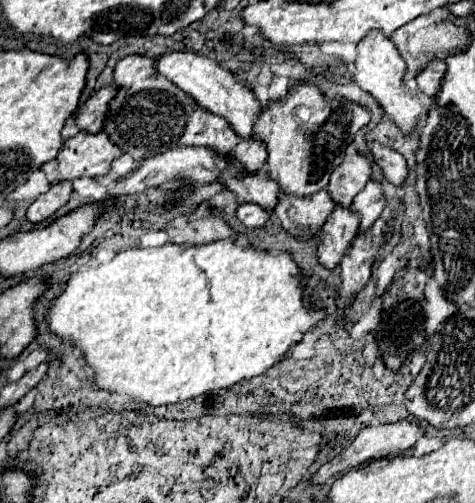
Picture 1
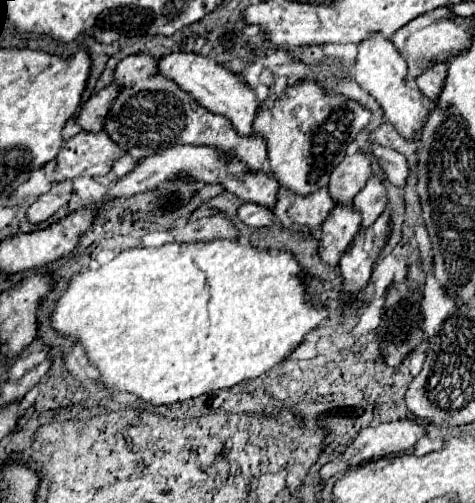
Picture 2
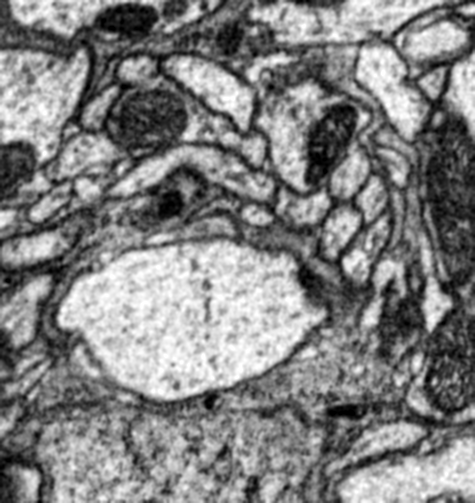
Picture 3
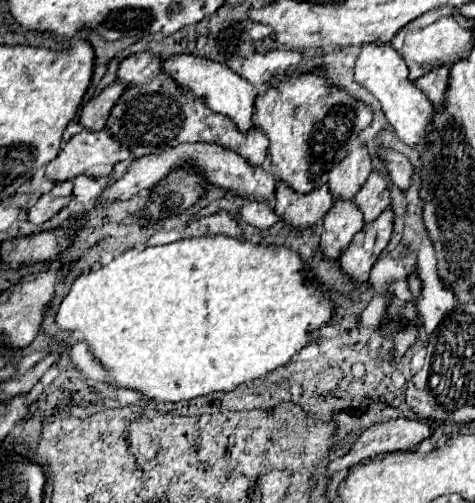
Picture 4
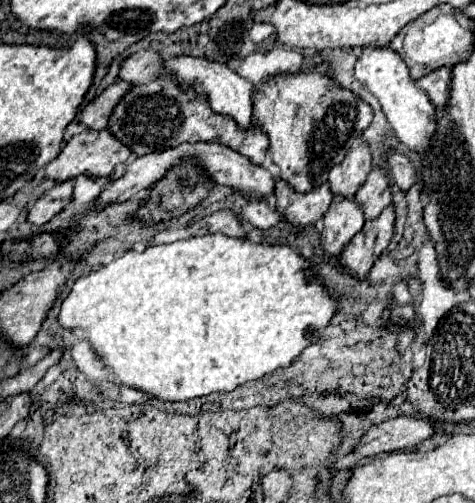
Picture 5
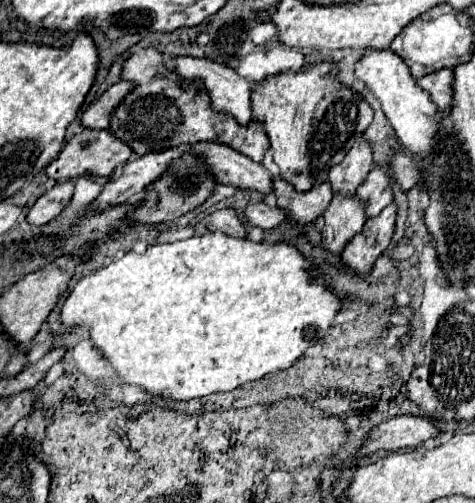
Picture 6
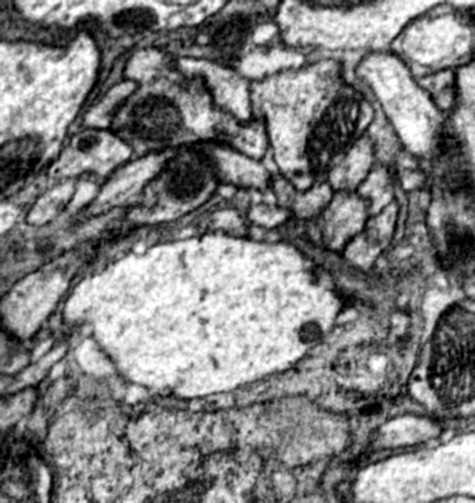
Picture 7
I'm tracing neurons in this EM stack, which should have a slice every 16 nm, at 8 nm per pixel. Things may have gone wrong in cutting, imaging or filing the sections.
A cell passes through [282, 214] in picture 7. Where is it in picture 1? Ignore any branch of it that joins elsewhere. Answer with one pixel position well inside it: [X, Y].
[253, 216]

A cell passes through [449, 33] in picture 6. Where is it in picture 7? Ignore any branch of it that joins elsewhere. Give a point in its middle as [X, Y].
[431, 42]

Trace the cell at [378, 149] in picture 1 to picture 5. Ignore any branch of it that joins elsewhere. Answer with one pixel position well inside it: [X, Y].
[403, 173]

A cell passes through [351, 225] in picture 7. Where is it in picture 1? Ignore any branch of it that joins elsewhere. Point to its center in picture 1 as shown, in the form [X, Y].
[338, 231]

